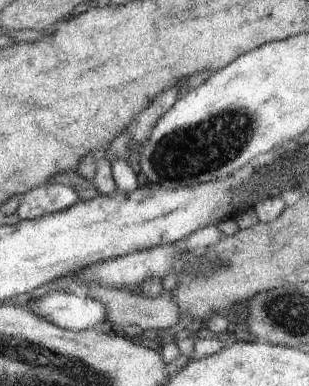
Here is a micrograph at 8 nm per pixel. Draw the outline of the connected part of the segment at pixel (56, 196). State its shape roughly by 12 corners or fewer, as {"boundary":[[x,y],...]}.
{"boundary":[[48,181],[21,194],[21,220],[64,211],[74,188]]}

